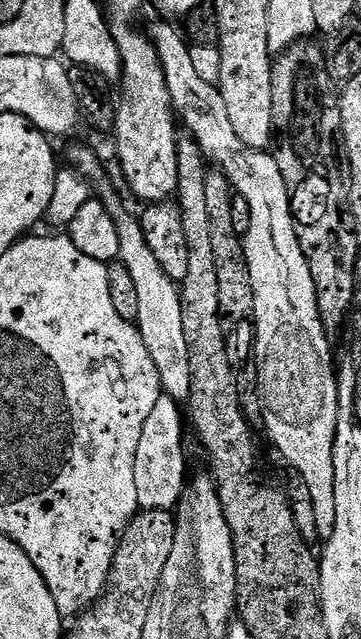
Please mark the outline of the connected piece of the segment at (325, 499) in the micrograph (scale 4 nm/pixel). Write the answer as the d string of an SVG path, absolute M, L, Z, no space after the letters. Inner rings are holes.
M158 20L150 29L152 45L160 60L168 94L172 100L172 112L179 124L186 128L187 136L193 137L198 147L209 162L212 161L219 172L228 176L233 190L246 199L250 207L250 227L243 234L242 240L246 251L246 263L250 267L250 283L254 287L254 311L252 325L254 332L254 357L256 353L256 393L260 407L260 417L268 428L268 437L276 444L276 449L300 472L304 485L308 488L308 497L312 500L312 521L327 539L334 527L334 439L336 438L336 420L340 414L340 386L338 369L332 366L332 345L318 309L316 284L310 275L306 255L298 243L296 224L292 218L292 208L288 198L286 179L278 171L278 163L271 152L263 149L252 149L238 134L230 123L230 114L217 86L206 83L199 77L193 66L189 42L185 34L175 24L167 20Z

